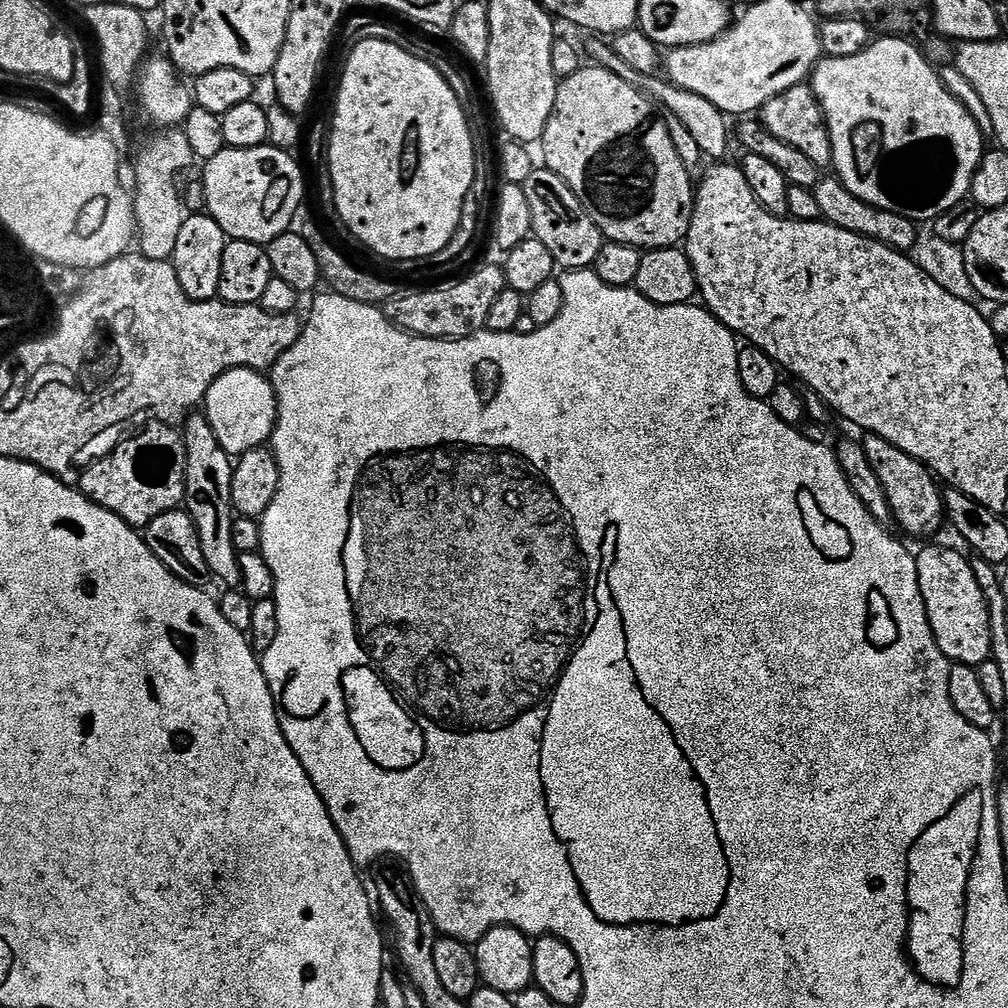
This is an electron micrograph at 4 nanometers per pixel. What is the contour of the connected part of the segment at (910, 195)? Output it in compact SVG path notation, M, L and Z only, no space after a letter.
M888 34L883 38L876 39L873 39L868 47L863 48L858 54L850 54L846 58L829 56L821 59L812 69L810 83L824 111L824 121L828 123L828 133L832 143L831 167L834 169L835 175L846 186L846 190L850 190L850 194L862 198L862 202L872 204L875 208L890 210L894 214L902 214L917 222L923 222L923 220L935 222L942 214L946 214L946 210L950 210L951 207L958 206L962 201L969 199L975 172L986 153L986 145L984 146L986 137L979 129L978 122L971 116L971 111L943 84L933 61L929 60L921 49L919 52L912 45L911 39L901 38L896 34Z

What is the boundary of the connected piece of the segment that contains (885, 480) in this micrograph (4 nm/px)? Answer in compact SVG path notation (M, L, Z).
M868 434L863 437L862 443L870 466L874 466L874 474L878 474L878 482L882 482L886 490L893 521L897 525L900 523L912 536L934 535L946 524L944 498L937 477L921 460L898 450L898 446L886 442L886 438Z

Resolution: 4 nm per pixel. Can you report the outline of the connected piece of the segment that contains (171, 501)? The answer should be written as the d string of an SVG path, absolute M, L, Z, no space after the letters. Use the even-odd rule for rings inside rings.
M152 422L145 432L124 440L109 456L85 467L78 477L80 493L118 514L131 528L147 528L158 514L175 512L184 502L186 450L183 435L173 425Z

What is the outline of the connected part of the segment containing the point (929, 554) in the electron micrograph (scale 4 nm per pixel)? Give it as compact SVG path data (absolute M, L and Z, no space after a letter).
M924 548L921 552L915 553L915 558L918 566L918 586L922 590L922 598L932 633L942 654L946 654L946 658L953 664L971 664L973 666L983 664L992 655L990 614L987 600L974 576L971 559L968 556L964 557L960 552L955 552L952 548Z

